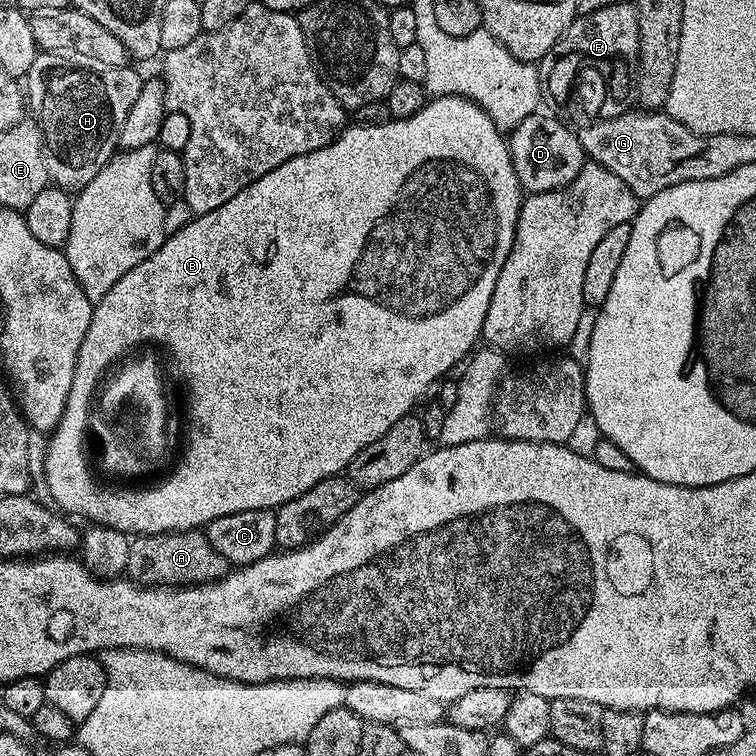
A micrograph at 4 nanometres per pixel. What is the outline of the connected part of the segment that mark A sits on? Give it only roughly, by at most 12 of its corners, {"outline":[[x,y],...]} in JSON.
{"outline":[[203,531],[133,535],[127,575],[212,584],[230,565]]}

